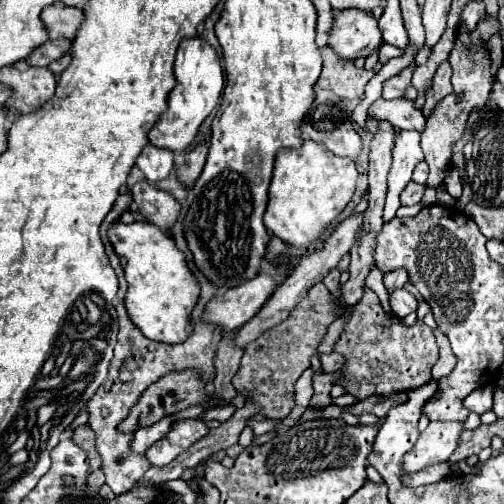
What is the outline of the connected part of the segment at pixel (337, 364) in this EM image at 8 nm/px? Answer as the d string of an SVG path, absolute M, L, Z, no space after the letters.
M327 353L327 355L321 355L321 365L323 365L323 371L331 373L331 371L337 371L345 365L345 357L341 353Z

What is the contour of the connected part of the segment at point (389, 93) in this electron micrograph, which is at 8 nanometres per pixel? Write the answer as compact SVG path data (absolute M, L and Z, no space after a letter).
M411 63L409 67L405 67L399 75L391 77L389 81L385 81L383 85L383 99L397 99L397 97L403 97L407 87L411 87L411 77L413 77L413 71L415 71L415 63Z

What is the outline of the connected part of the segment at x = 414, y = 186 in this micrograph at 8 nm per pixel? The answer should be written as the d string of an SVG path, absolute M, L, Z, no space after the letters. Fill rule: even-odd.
M411 181L403 189L403 193L401 193L401 203L403 205L415 205L415 203L419 203L421 197L423 197L423 193L425 193L425 189L427 189L427 185L419 185L419 183Z

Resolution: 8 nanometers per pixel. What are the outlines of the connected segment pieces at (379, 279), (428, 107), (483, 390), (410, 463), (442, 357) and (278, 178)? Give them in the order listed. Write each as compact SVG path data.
M377 267L371 269L371 273L366 277L365 285L377 293L377 297L379 297L379 301L381 301L385 313L387 313L387 315L393 315L393 313L391 313L391 307L389 307L389 295L387 295L387 289L383 287L383 273L381 273Z
M443 61L443 63L437 67L437 73L435 73L435 77L433 77L431 89L429 89L427 95L425 95L423 115L427 117L427 115L433 111L435 103L437 103L439 99L443 99L445 95L449 95L449 93L453 93L453 87L451 87L451 65L449 65L449 61Z
M485 385L485 387L479 387L475 391L471 391L465 399L463 399L463 405L469 409L469 411L475 411L475 413L485 413L491 409L493 405L493 391L491 391L491 385Z
M431 421L427 429L421 433L415 449L405 455L403 465L407 473L419 471L425 465L441 463L451 457L455 451L455 445L459 445L459 437L465 429L465 423L459 421Z
M435 329L435 339L437 339L437 345L439 345L439 361L433 367L433 379L439 381L439 379L443 379L445 375L449 375L455 369L457 361L455 361L455 355L451 353L449 339L445 337L445 333Z
M305 141L301 149L283 149L275 159L269 205L263 217L265 227L285 243L309 247L353 199L355 181L357 169L353 159L337 157L327 147L321 147L321 143Z

